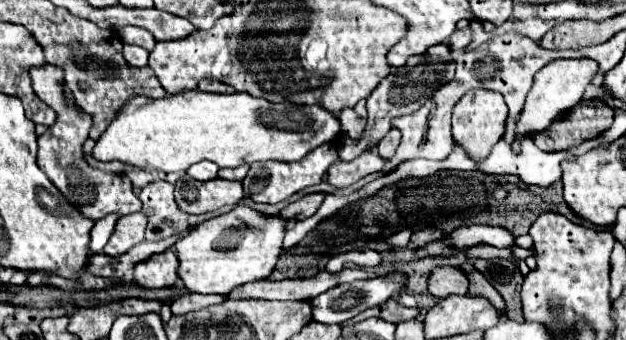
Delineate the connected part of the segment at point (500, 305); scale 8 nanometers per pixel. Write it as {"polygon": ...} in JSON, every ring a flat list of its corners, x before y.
{"polygon":[[464,264,462,266,462,270,468,274,468,278,470,278,470,296,486,296,486,300,490,300,490,304,498,310,498,312,502,312,502,316,504,316,504,312,506,312,506,302,502,300,502,296,496,292,496,288,472,266,472,264]]}

